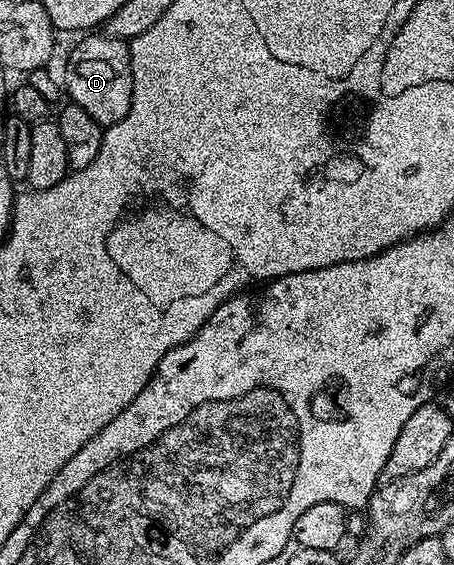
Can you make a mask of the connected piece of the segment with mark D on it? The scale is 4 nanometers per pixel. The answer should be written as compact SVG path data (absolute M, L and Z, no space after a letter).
M90 32L74 46L66 62L66 94L73 105L84 108L102 127L111 126L132 108L132 60L130 44L125 38L114 38L105 32Z

